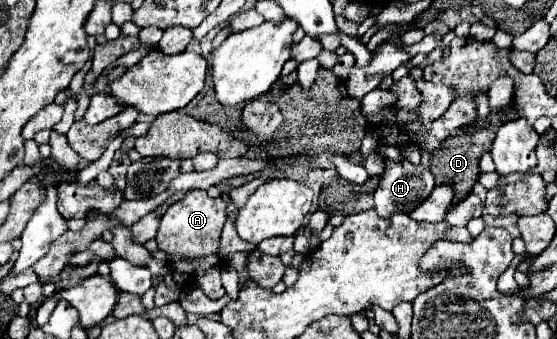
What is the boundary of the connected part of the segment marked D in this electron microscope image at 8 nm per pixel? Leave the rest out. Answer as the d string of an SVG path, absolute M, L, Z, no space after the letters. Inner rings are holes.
M513 102L505 108L505 110L491 110L489 118L483 120L483 118L477 118L473 124L467 124L459 130L455 130L451 136L447 136L441 146L437 150L431 152L431 172L435 176L435 184L447 184L453 188L453 206L461 200L465 200L471 190L473 190L473 184L477 182L481 170L479 170L479 160L485 152L491 150L491 144L493 144L493 138L495 138L495 132L501 124L509 122L517 118L517 112L515 112L515 106Z

